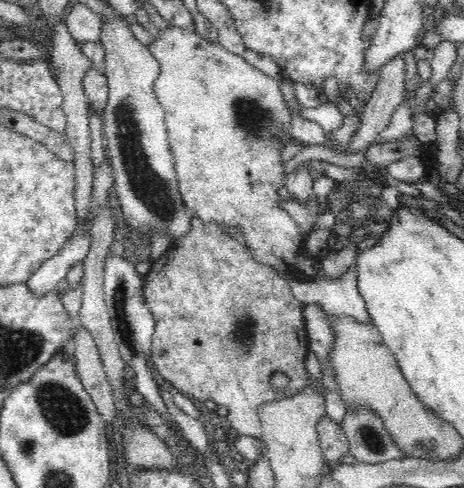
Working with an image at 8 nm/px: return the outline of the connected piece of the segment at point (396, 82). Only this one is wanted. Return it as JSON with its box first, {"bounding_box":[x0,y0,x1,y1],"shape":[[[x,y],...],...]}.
{"bounding_box":[348,52,406,154],"shape":[[[406,52],[397,54],[381,68],[378,86],[372,92],[370,100],[364,104],[362,122],[349,142],[348,154],[367,150],[378,138],[378,134],[390,125],[393,112],[404,98],[406,54]]]}

